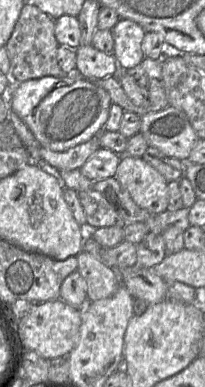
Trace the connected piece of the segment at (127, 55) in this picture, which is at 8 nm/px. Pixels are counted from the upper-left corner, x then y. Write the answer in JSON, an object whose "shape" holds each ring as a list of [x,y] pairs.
{"shape":[[[129,19],[119,20],[111,31],[114,38],[113,56],[120,71],[133,72],[137,70],[145,58],[142,41],[146,31]]]}

